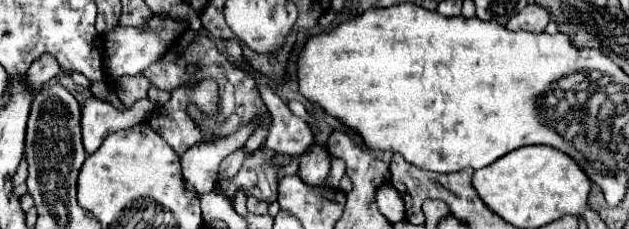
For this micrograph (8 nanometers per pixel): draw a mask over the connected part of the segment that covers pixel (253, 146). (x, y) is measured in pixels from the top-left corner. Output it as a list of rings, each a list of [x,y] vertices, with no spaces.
[[[258,127],[258,129],[250,135],[250,139],[246,141],[246,149],[248,149],[248,151],[256,151],[256,149],[264,143],[266,137],[268,137],[268,127]]]

